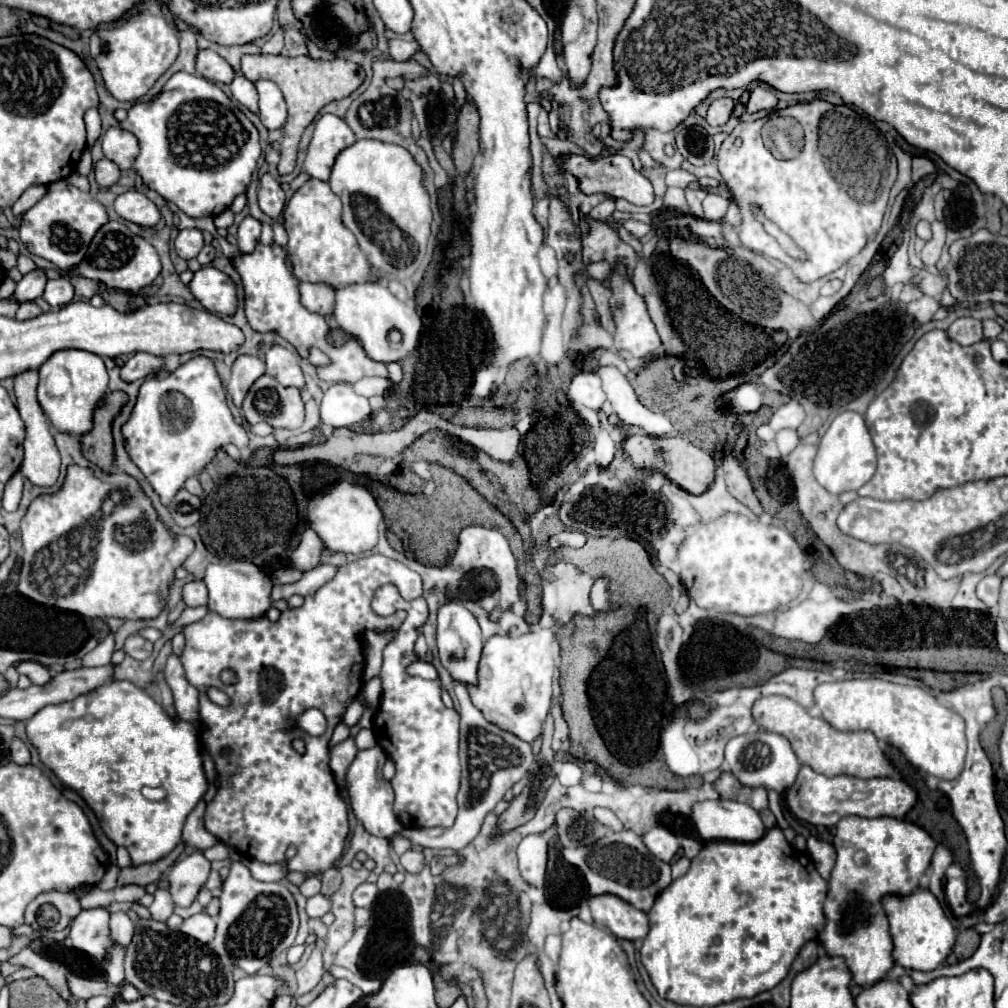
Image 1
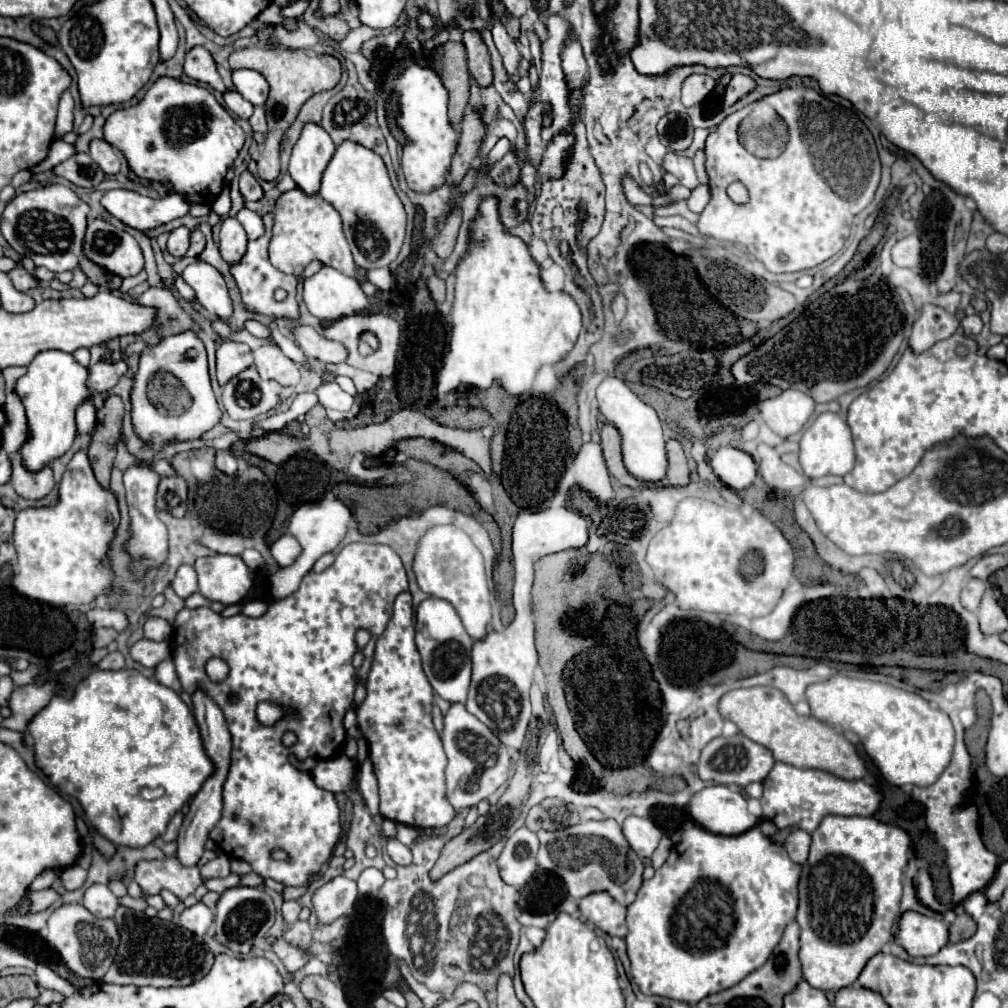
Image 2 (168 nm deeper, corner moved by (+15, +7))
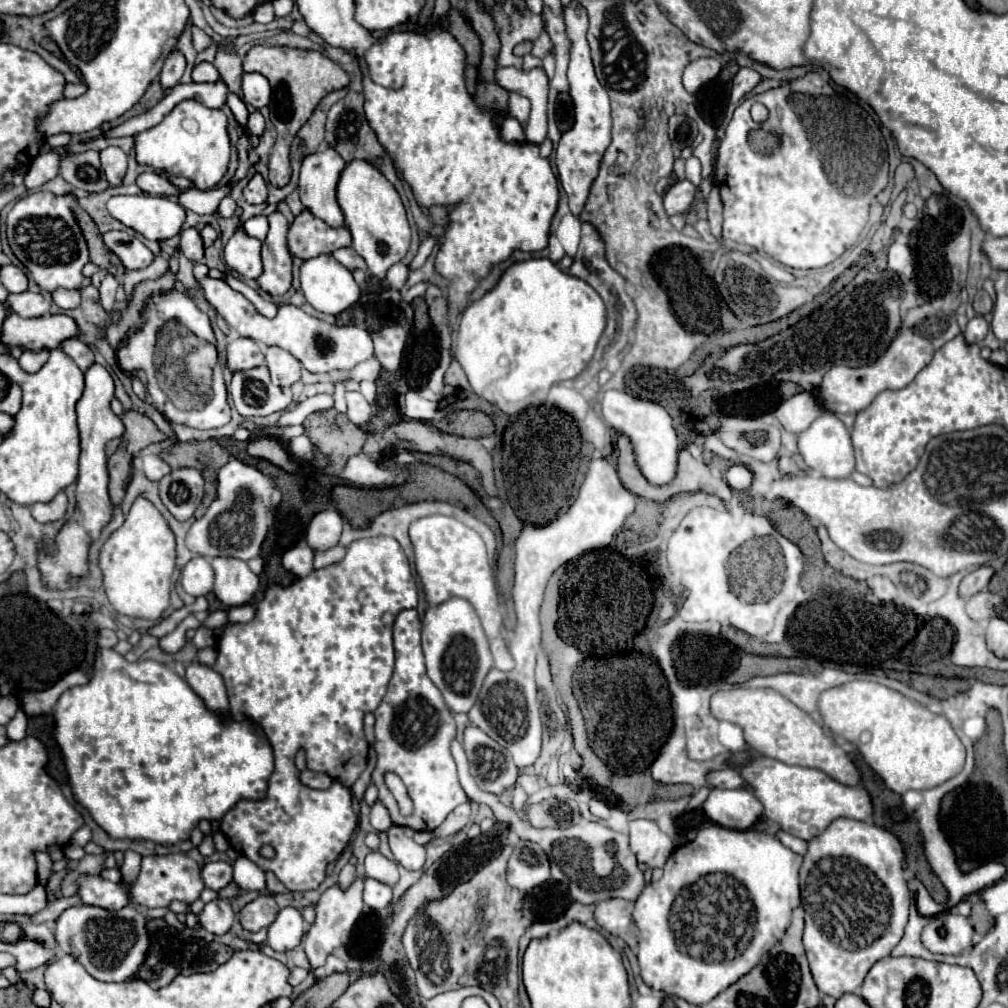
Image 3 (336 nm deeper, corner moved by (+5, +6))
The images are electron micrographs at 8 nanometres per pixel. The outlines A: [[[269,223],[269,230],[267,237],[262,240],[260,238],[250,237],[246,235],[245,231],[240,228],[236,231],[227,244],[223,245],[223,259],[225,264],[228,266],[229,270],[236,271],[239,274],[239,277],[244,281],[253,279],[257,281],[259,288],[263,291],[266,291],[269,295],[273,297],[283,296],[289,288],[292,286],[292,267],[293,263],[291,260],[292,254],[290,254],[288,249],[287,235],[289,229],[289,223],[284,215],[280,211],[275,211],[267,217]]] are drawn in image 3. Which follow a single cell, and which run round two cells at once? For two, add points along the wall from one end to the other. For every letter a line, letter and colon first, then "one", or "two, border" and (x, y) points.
A: two, border (262, 240), (260, 248), (262, 272), (255, 279)

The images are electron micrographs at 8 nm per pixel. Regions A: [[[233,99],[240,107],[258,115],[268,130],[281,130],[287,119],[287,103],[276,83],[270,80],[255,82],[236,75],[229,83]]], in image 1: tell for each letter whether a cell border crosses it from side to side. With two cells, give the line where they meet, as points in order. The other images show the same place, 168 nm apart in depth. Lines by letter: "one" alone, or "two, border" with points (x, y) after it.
A: two, border (254, 82), (253, 85), (258, 96), (259, 115)

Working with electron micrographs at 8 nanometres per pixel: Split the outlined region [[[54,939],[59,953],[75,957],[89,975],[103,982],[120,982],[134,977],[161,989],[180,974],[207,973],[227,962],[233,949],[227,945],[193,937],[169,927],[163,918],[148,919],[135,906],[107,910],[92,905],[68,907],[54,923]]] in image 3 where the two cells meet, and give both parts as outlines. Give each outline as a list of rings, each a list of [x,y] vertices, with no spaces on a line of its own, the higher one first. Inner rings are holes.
[[[92,905],[68,907],[54,923],[54,939],[59,953],[75,957],[89,975],[103,982],[120,982],[137,977],[146,961],[151,938],[148,917],[135,906],[107,910]]]
[[[163,918],[148,920],[148,934],[151,938],[151,945],[148,948],[146,961],[137,977],[146,981],[153,989],[161,989],[169,985],[171,981],[174,981],[174,977],[180,974],[192,975],[213,971],[233,955],[233,949],[227,945],[219,941],[207,943],[204,939],[193,937],[189,933],[179,933],[174,927],[169,927]]]

